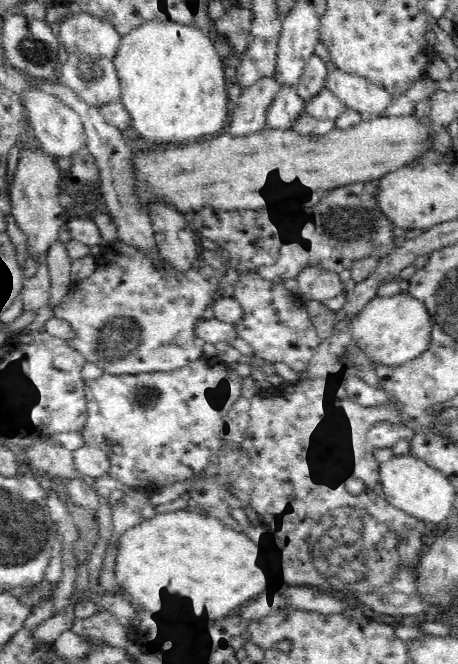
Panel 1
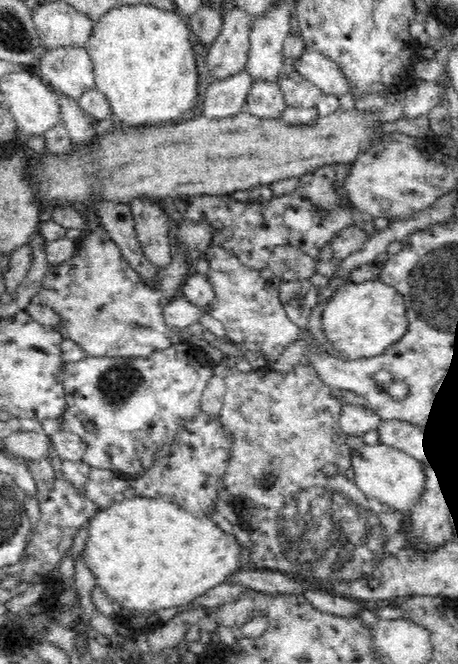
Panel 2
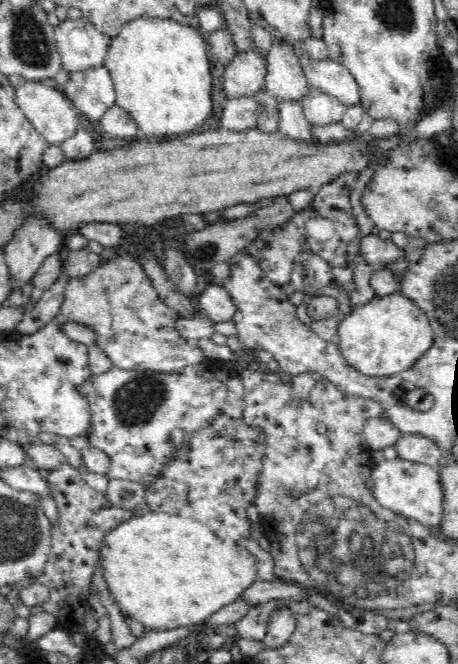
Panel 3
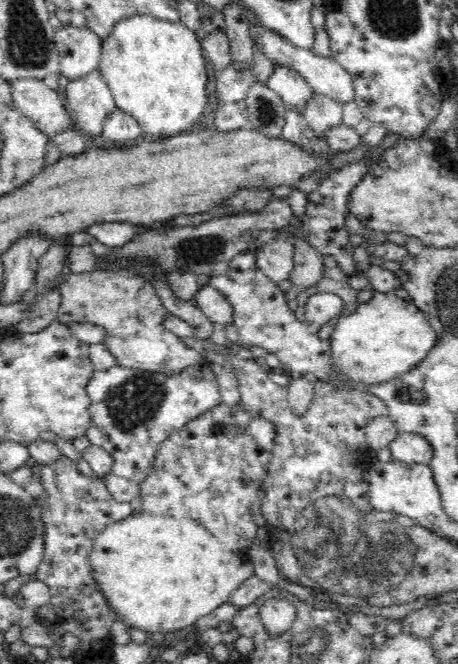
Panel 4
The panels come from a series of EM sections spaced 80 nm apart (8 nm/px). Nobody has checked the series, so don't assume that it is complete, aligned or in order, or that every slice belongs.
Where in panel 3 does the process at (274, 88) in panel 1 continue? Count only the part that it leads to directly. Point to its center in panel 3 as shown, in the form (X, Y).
(240, 114)

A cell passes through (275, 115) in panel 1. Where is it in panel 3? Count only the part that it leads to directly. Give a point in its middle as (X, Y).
(293, 124)

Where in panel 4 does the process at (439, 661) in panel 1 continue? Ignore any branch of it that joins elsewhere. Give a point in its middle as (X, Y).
(404, 660)

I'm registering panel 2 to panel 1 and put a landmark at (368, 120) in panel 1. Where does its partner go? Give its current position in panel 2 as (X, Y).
(346, 106)

